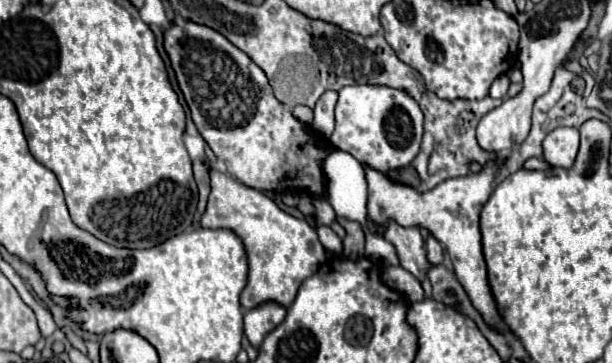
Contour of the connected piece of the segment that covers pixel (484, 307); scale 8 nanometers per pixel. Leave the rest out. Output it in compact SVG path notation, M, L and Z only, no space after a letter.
M503 158L489 160L481 172L477 172L477 174L469 172L463 178L445 180L443 184L439 184L433 190L427 190L423 194L419 194L411 186L391 182L385 174L381 174L369 166L365 166L365 170L367 170L367 184L369 184L369 204L367 204L369 220L373 220L375 224L385 224L389 220L395 220L401 226L427 228L447 248L447 254L455 268L455 276L457 276L459 284L465 288L471 304L483 316L485 324L499 330L501 334L507 334L507 330L501 330L497 324L497 320L501 320L501 316L497 312L497 302L489 288L487 264L483 258L481 232L479 232L479 212L483 208L483 202L487 202L487 198L493 192L495 176L501 166L503 166Z

